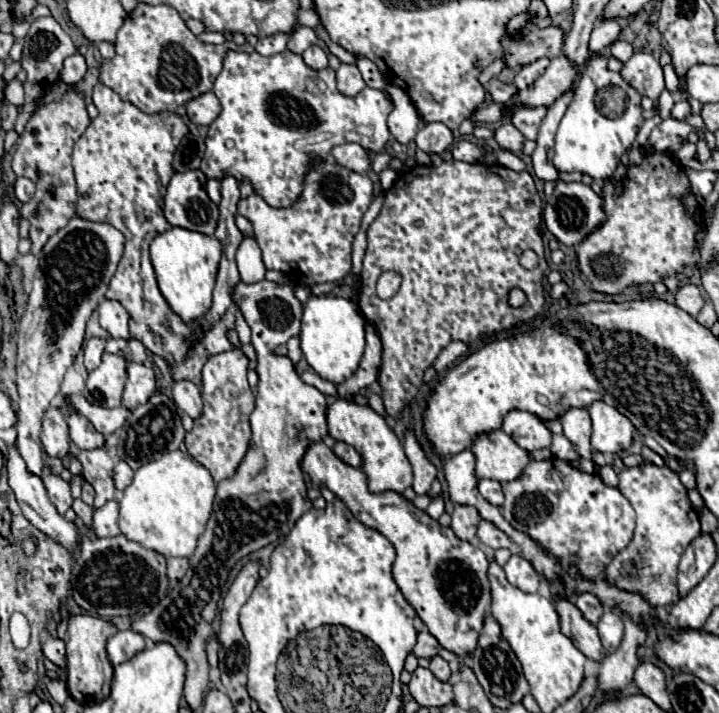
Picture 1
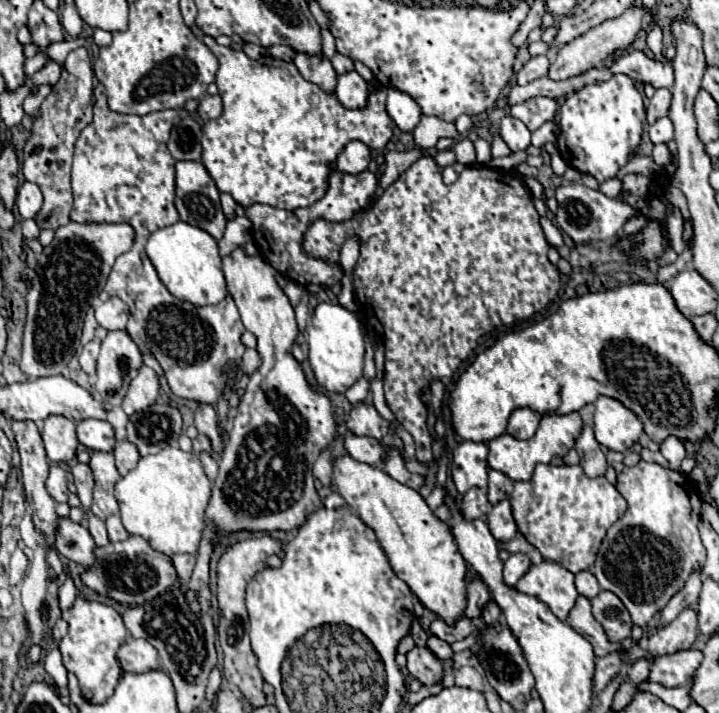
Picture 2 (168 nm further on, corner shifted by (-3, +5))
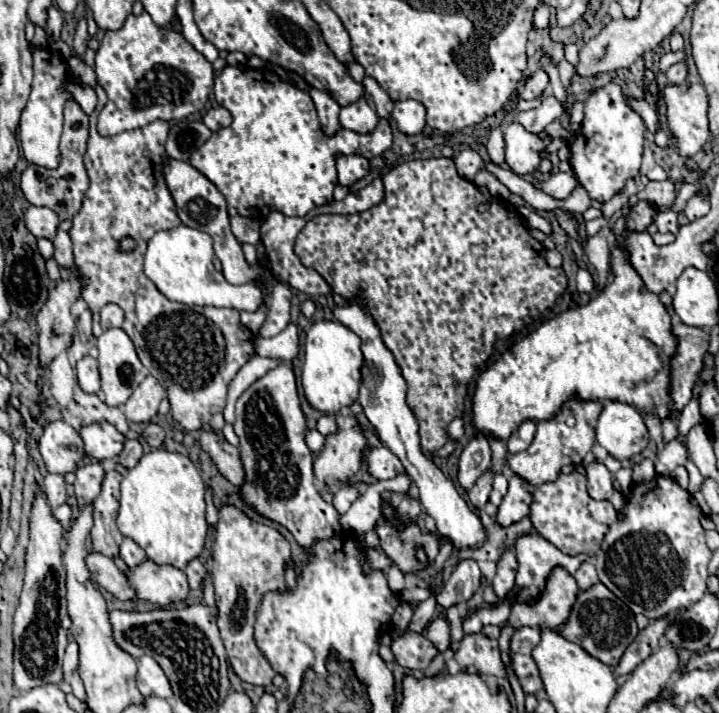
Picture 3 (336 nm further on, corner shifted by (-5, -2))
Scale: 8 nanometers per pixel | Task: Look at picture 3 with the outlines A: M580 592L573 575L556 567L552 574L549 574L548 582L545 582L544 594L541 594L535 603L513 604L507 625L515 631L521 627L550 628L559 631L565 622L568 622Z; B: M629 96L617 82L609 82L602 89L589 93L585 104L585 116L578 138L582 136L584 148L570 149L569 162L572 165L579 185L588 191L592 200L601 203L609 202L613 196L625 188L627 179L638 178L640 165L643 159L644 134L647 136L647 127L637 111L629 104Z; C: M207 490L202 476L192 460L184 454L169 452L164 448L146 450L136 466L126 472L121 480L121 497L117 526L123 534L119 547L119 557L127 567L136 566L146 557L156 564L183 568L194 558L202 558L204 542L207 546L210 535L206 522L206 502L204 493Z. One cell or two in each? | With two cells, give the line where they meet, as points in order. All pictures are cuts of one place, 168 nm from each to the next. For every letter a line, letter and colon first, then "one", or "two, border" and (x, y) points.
A: one
B: one
C: two, border (123, 537), (129, 537), (146, 556)

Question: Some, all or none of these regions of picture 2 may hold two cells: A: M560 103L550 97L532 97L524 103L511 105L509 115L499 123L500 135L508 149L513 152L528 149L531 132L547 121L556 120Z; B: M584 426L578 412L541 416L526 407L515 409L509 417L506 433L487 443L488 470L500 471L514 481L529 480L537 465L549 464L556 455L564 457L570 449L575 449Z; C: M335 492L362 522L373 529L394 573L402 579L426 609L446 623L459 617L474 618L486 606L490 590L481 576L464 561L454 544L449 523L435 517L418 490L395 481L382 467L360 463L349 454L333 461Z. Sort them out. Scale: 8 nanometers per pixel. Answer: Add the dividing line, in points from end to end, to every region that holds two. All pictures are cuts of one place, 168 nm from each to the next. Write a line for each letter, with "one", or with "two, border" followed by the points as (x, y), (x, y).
A: two, border (509, 115), (518, 118), (531, 131)
B: two, border (541, 416), (537, 429), (529, 438), (515, 438), (505, 433)
C: two, border (468, 567), (464, 578), (464, 598), (466, 602), (462, 609), (464, 615)

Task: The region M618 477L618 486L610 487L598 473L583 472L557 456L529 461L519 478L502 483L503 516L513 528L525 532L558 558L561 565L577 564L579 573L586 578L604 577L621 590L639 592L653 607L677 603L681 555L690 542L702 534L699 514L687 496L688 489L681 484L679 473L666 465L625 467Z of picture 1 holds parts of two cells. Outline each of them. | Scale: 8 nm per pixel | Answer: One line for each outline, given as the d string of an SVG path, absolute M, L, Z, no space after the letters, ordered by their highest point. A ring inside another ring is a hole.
M551 456L547 460L529 461L519 478L502 483L504 495L503 516L513 528L525 532L539 542L549 554L559 559L561 565L577 564L579 573L586 578L604 577L605 569L619 552L631 542L636 514L627 498L617 487L605 485L598 473L588 474L569 462Z
M666 465L625 467L618 477L616 487L636 514L635 528L629 546L608 564L604 578L621 590L643 594L653 607L677 603L681 555L690 542L702 534L699 514L687 496L688 489L681 484L679 473Z

